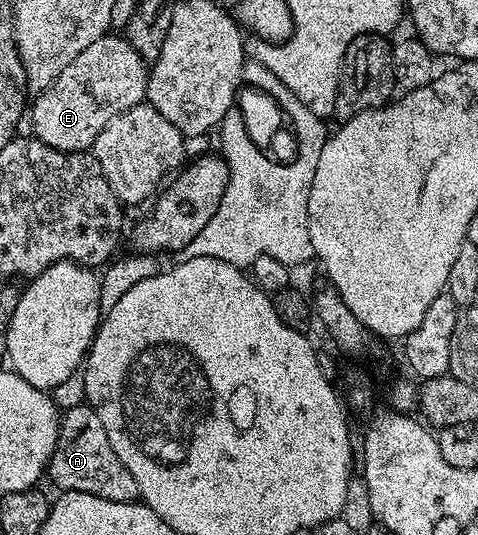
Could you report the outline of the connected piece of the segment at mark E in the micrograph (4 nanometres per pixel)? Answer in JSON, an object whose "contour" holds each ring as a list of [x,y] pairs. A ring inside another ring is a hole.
{"contour":[[[105,34],[98,42],[90,42],[90,46],[54,78],[51,86],[31,101],[31,135],[54,150],[88,152],[110,118],[145,99],[148,74],[146,61],[130,46],[128,39],[120,34]]]}

